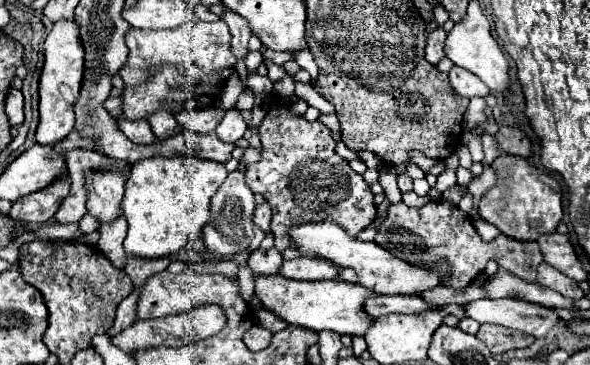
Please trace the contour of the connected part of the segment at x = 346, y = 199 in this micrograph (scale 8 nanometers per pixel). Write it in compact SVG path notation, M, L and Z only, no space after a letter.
M274 98L258 126L258 134L262 140L262 158L246 166L246 184L272 206L272 234L280 252L294 246L288 234L294 226L330 218L338 222L348 236L358 236L376 218L370 186L350 168L348 160L336 154L336 142L326 124L320 120L308 122L304 116L292 112L288 100Z

